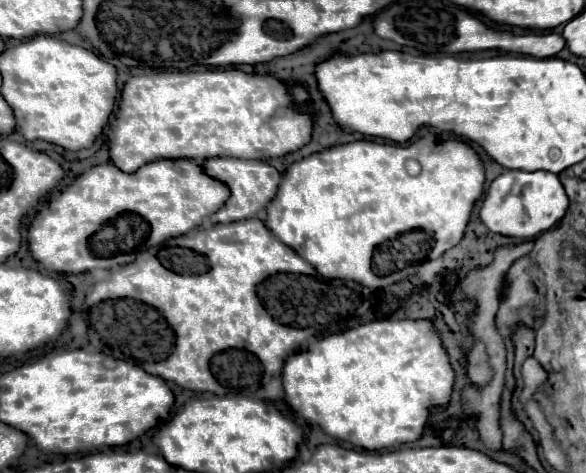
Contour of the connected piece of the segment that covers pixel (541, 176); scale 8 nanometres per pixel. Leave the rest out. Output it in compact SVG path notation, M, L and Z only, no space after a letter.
M504 171L492 181L480 209L480 219L498 235L532 241L550 231L566 215L568 205L570 201L558 175L548 171Z

